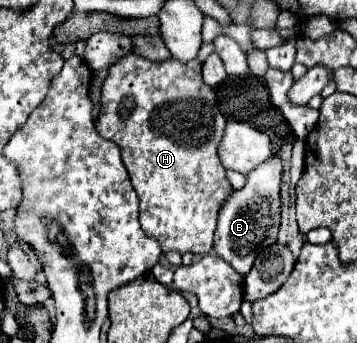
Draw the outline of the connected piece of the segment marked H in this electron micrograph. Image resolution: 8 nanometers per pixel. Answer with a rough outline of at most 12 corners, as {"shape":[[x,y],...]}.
{"shape":[[119,59],[95,129],[145,235],[207,255],[233,187],[201,63]]}

